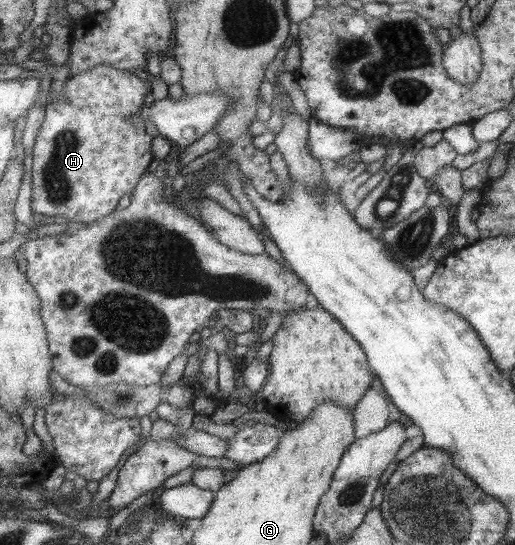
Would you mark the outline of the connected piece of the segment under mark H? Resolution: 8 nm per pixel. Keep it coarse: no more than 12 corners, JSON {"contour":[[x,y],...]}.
{"contour":[[98,65],[49,100],[31,210],[94,223],[131,193],[151,92]]}

